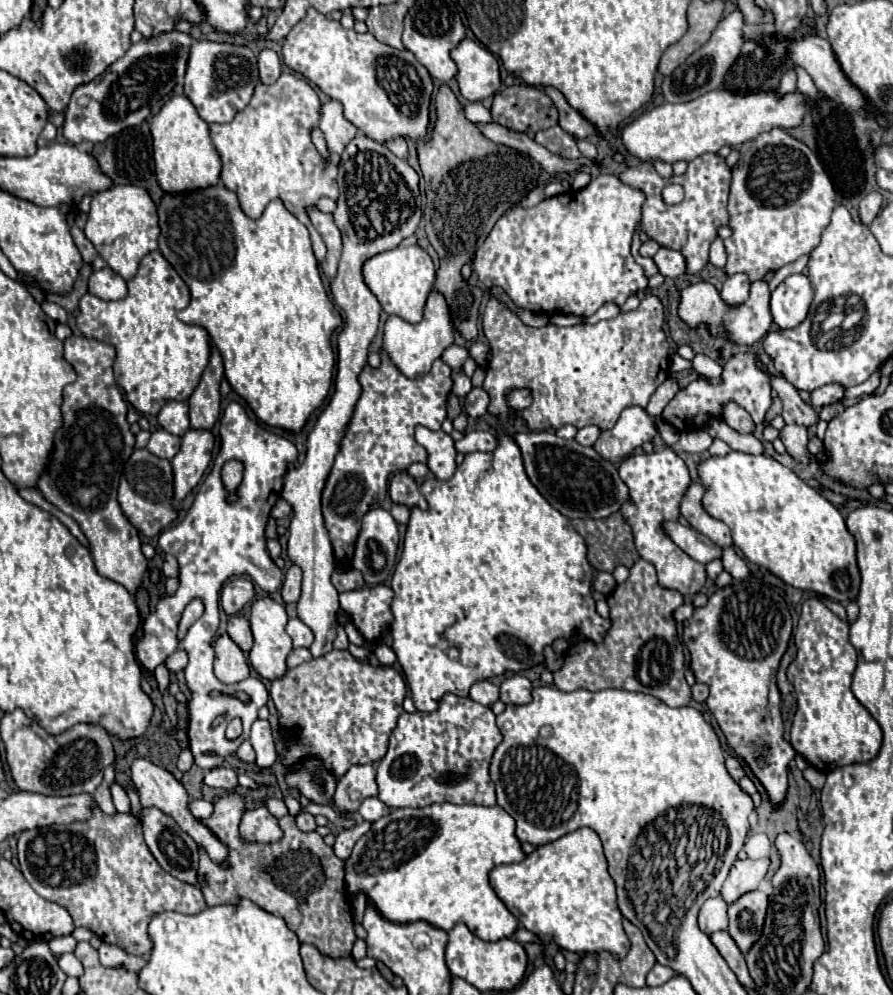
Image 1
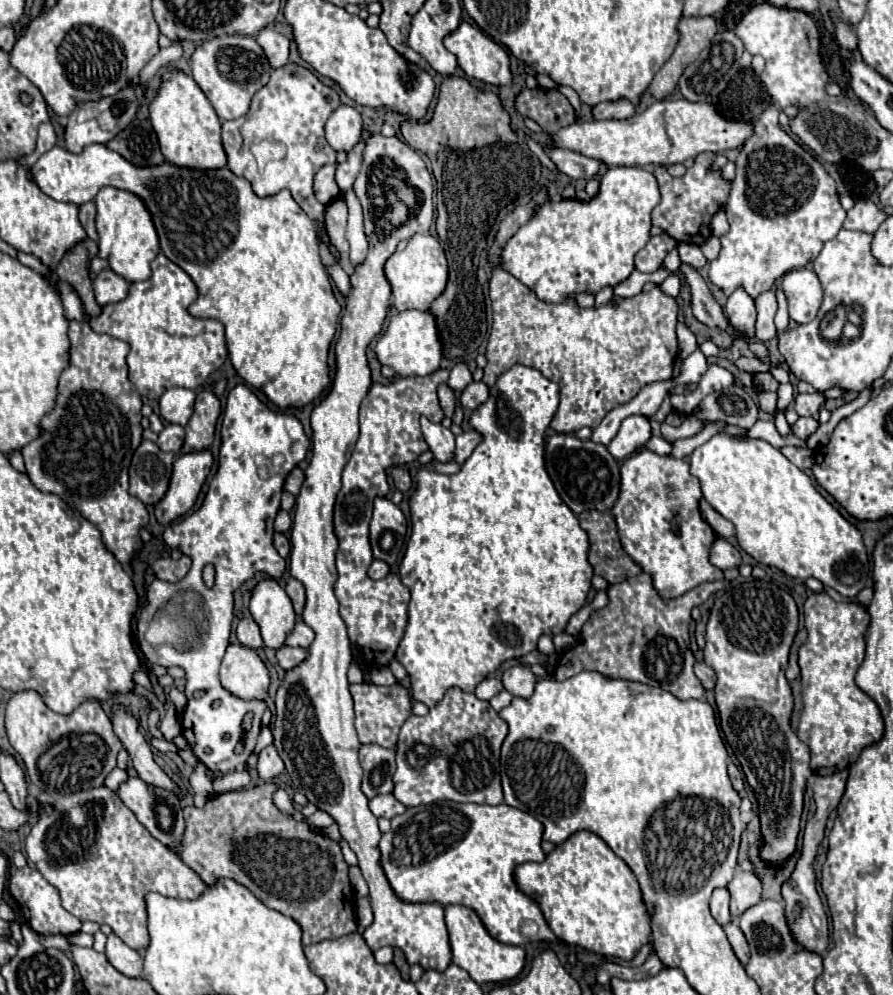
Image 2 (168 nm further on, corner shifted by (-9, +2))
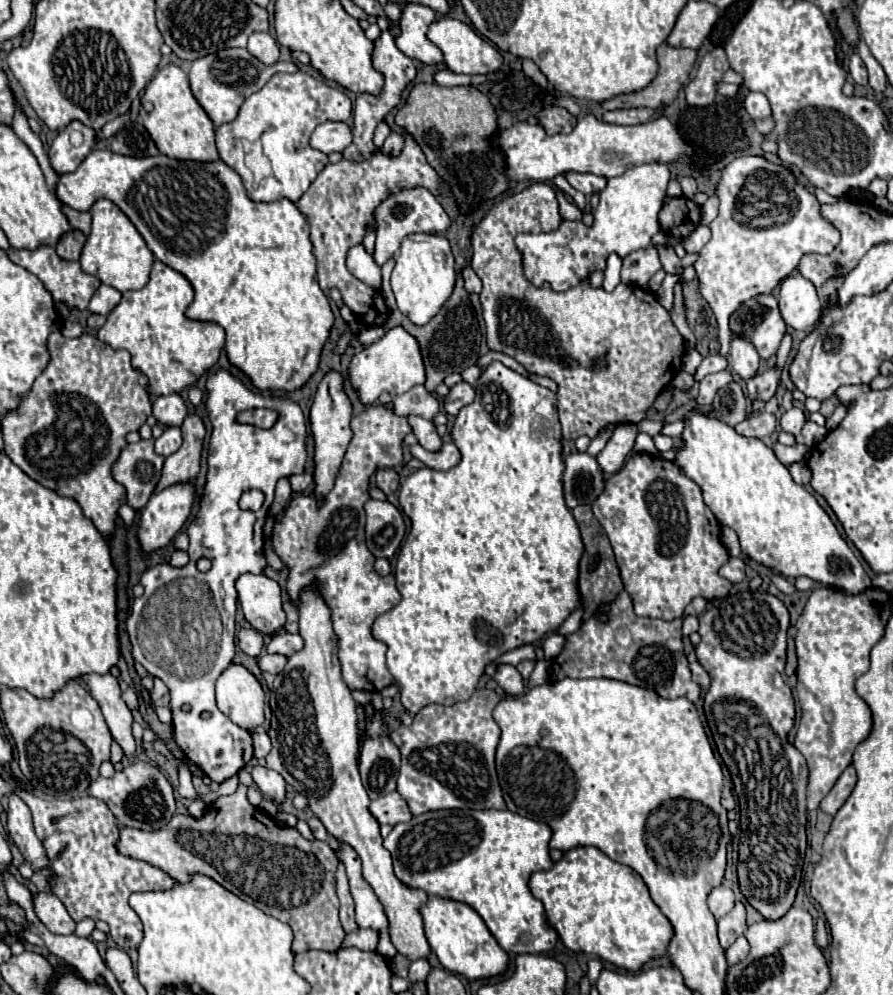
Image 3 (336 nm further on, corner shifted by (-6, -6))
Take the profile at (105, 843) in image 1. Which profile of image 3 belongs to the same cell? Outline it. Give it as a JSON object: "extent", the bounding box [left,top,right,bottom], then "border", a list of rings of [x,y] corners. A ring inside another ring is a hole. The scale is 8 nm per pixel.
{"extent":[16,790,178,948],"border":[[[16,790],[16,794],[32,810],[34,830],[44,844],[48,868],[52,872],[52,892],[66,906],[72,920],[104,920],[110,926],[110,938],[116,942],[118,948],[138,948],[138,944],[142,942],[142,922],[128,904],[130,894],[170,890],[178,882],[164,870],[118,852],[116,844],[120,840],[120,832],[116,816],[102,800],[96,800],[92,796],[84,796],[78,800],[44,800],[22,790]]]}

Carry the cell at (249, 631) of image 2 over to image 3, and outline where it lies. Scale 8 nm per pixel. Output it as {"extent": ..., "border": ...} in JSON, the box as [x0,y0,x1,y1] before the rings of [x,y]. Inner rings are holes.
{"extent":[238,628,264,658],"border":[[[242,628],[238,632],[238,646],[248,656],[254,656],[254,658],[260,656],[262,644],[264,644],[264,638],[262,638],[262,634],[258,630],[254,630],[254,628]]]}

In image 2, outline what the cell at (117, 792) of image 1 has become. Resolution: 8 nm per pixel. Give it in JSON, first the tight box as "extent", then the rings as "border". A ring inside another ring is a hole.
{"extent":[105,768,127,790],"border":[[[113,768],[113,770],[109,772],[109,776],[105,778],[105,786],[111,788],[111,790],[117,790],[117,786],[119,786],[121,782],[125,782],[125,778],[127,778],[127,772],[125,772],[125,770]]]}

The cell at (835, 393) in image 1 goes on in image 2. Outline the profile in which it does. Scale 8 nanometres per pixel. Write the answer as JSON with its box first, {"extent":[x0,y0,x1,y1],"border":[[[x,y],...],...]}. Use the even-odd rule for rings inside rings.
{"extent":[795,392,825,416],"border":[[[819,392],[795,396],[795,412],[799,416],[815,416],[823,404],[825,404],[825,398]]]}

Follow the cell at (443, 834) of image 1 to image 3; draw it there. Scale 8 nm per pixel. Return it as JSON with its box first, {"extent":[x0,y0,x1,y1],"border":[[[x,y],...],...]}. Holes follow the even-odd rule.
{"extent":[384,810,558,954],"border":[[[432,810],[412,818],[410,822],[396,824],[384,840],[384,848],[392,854],[394,874],[402,884],[424,890],[428,896],[440,896],[468,904],[482,916],[492,936],[506,952],[540,954],[554,948],[558,934],[548,924],[542,902],[532,896],[528,878],[538,870],[552,868],[552,860],[548,856],[548,840],[550,828],[546,824],[528,820],[510,810]],[[522,932],[532,934],[532,940],[528,944],[520,944],[518,936]]]}

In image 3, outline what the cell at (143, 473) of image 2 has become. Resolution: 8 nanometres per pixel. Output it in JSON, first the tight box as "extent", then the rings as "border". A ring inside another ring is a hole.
{"extent":[114,440,164,510],"border":[[[140,440],[126,446],[114,466],[114,480],[126,488],[128,506],[140,510],[148,504],[160,482],[162,466],[164,458],[154,452],[154,440]]]}

